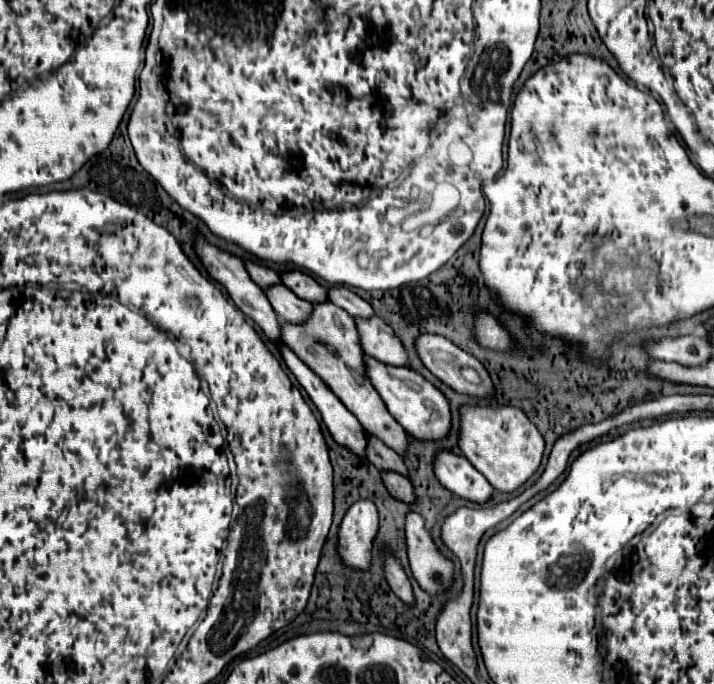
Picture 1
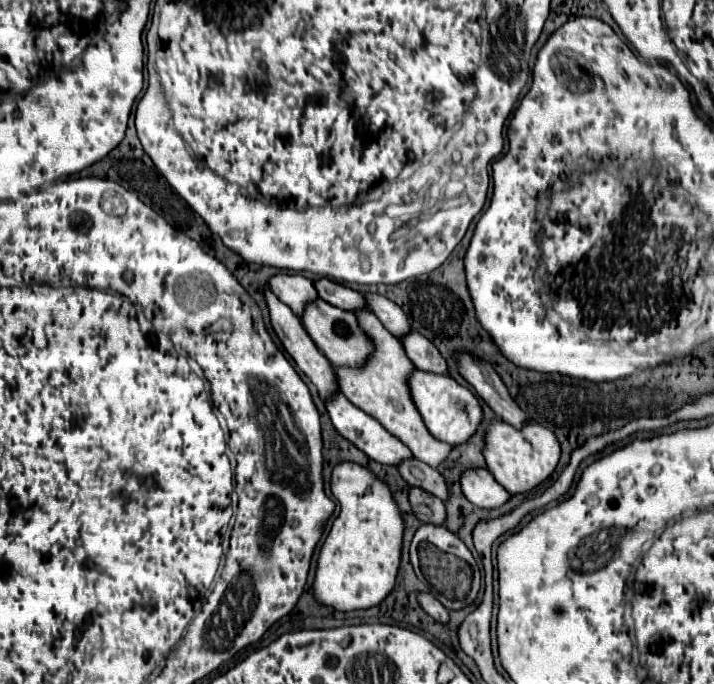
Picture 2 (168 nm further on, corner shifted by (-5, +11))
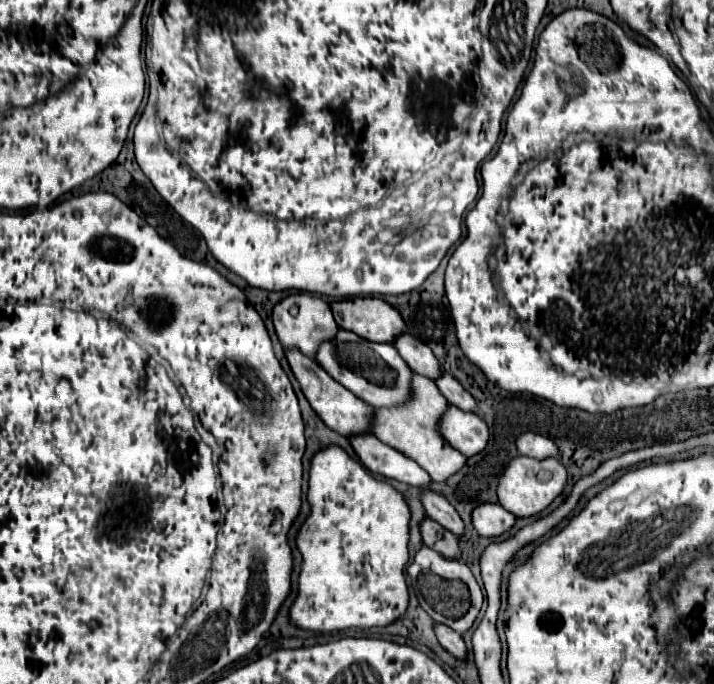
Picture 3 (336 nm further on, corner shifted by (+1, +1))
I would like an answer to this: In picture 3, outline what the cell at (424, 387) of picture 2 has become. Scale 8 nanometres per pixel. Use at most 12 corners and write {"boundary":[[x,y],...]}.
{"boundary":[[449,405],[443,437],[463,455],[481,453],[489,441],[485,421]]}

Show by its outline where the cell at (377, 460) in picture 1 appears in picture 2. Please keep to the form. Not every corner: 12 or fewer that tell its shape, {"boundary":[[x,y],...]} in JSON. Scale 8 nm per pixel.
{"boundary":[[419,459],[397,465],[401,477],[439,499],[447,499],[441,473]]}

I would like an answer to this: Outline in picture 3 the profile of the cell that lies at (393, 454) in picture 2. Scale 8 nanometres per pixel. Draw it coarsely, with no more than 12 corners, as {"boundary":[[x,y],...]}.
{"boundary":[[373,435],[349,437],[361,463],[415,487],[431,477]]}

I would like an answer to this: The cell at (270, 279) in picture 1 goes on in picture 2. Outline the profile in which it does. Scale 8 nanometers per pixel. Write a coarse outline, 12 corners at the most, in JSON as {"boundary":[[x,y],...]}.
{"boundary":[[273,275],[269,287],[301,315],[317,297],[313,281],[303,275]]}

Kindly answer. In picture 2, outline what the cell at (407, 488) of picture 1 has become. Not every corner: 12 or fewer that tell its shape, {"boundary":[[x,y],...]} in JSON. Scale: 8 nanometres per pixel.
{"boundary":[[409,487],[413,513],[421,523],[441,525],[445,505],[419,487]]}

